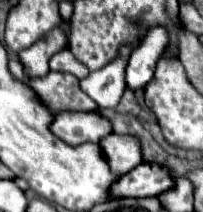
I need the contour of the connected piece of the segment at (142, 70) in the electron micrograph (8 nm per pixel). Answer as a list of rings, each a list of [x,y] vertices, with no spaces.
[[[152,26],[142,40],[144,42],[140,42],[140,46],[136,46],[130,54],[130,62],[126,68],[126,86],[130,90],[144,88],[152,80],[156,64],[170,42],[164,26]]]

